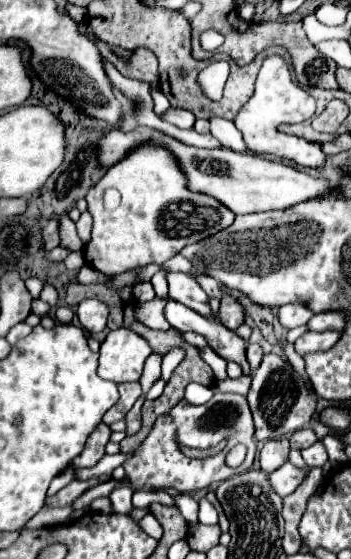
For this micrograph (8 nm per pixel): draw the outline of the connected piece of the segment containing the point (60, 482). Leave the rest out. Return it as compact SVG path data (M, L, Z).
M67 468L65 472L61 472L53 482L51 482L51 486L49 486L49 492L47 492L47 496L53 496L53 494L57 494L63 486L67 486L69 482L73 482L75 480L75 476L73 476L73 468Z

